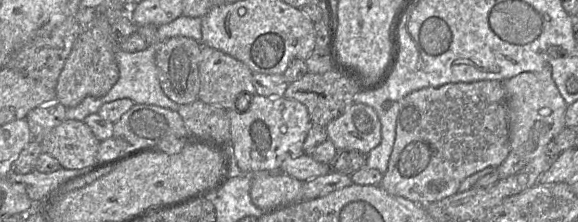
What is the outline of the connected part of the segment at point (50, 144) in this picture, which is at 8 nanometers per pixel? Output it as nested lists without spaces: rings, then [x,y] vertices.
[[[66,119],[37,141],[65,169],[84,169],[101,162],[96,158],[100,141],[83,121]]]

